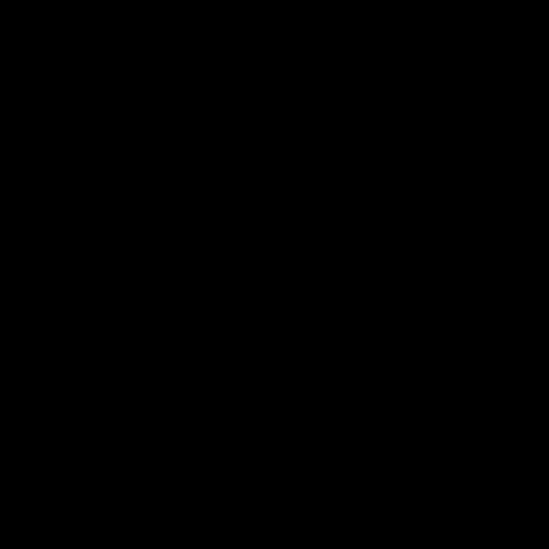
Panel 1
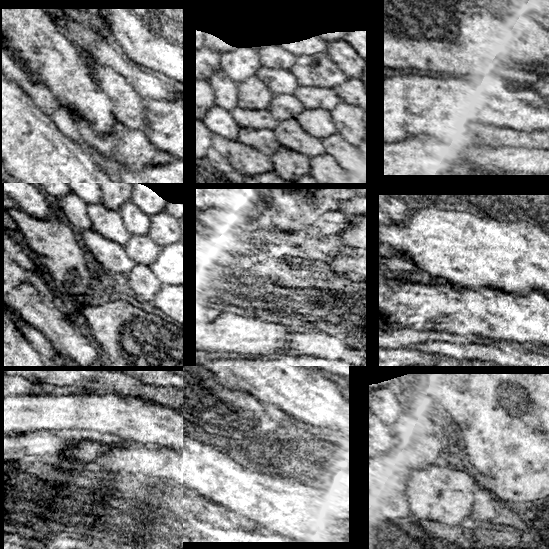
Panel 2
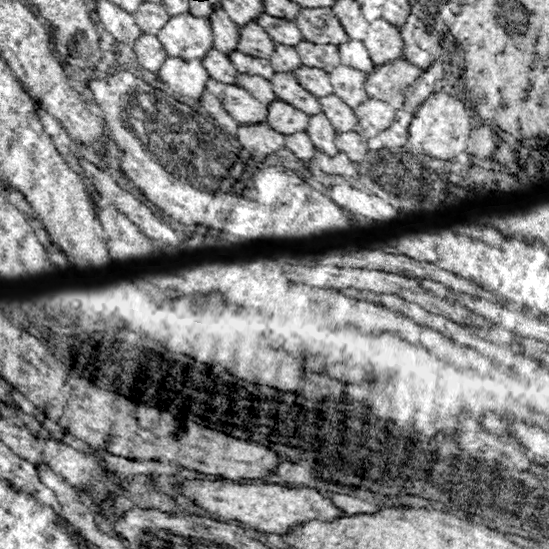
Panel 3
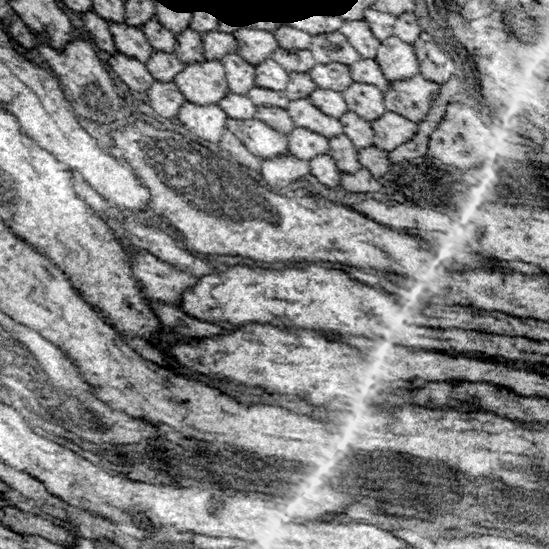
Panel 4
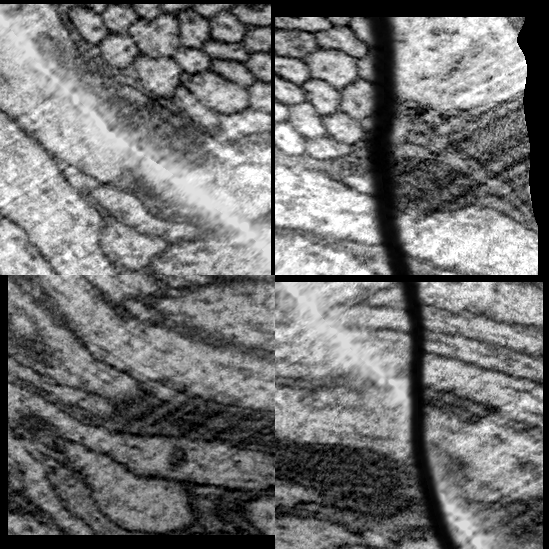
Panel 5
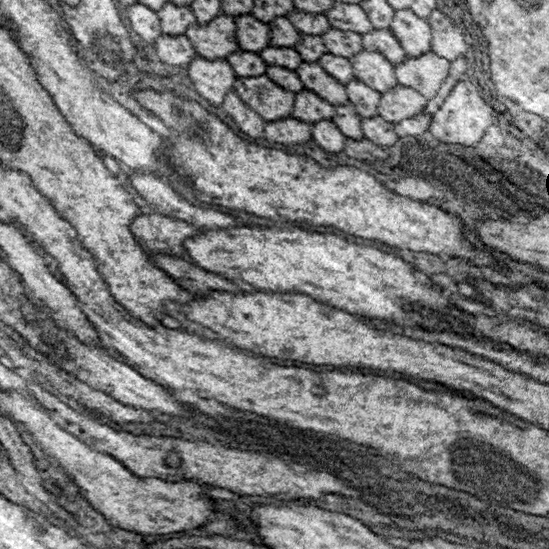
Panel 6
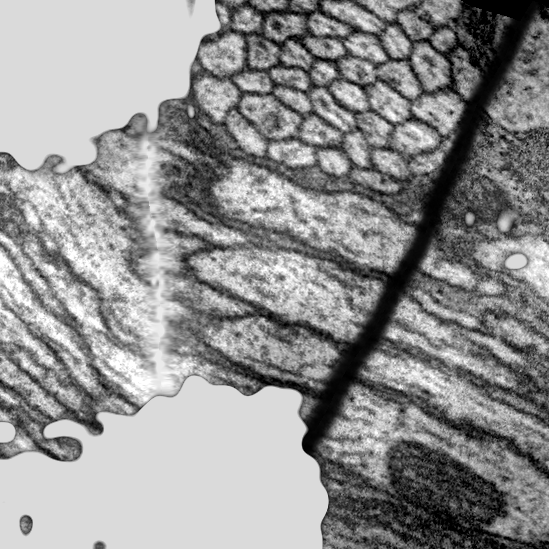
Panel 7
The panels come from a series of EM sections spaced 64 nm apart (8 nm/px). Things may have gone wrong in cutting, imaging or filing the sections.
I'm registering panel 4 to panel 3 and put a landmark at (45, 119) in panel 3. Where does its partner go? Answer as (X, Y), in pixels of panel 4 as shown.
(63, 167)

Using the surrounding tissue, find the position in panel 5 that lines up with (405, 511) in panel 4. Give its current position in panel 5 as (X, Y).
(349, 503)

